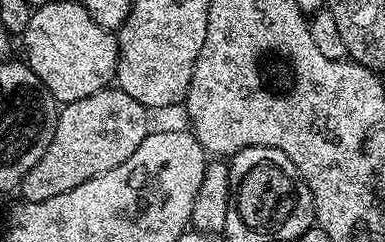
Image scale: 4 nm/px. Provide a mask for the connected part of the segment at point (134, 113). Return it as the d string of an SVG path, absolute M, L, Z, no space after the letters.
M109 87L80 101L65 104L59 110L56 133L44 157L19 183L21 198L28 203L46 201L120 165L148 135L150 126L147 115L147 108L117 87Z

